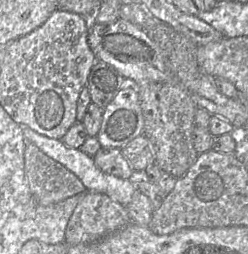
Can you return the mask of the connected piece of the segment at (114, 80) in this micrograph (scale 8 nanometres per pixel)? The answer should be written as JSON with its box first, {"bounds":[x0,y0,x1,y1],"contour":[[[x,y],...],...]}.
{"bounds":[86,61,137,110],"contour":[[[96,61],[89,73],[86,87],[92,103],[104,110],[121,89],[135,85],[137,83],[124,78],[108,63]]]}

